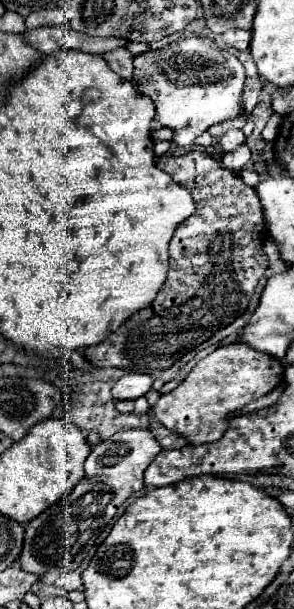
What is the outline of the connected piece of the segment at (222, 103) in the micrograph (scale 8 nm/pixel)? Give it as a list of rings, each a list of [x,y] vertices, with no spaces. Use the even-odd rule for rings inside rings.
[[[201,36],[183,38],[165,48],[135,56],[133,78],[137,92],[153,100],[159,126],[173,130],[173,142],[177,146],[193,146],[195,138],[205,132],[207,126],[219,124],[241,112],[239,102],[245,82],[243,64],[235,54]],[[181,78],[195,78],[195,82],[181,86]]]

